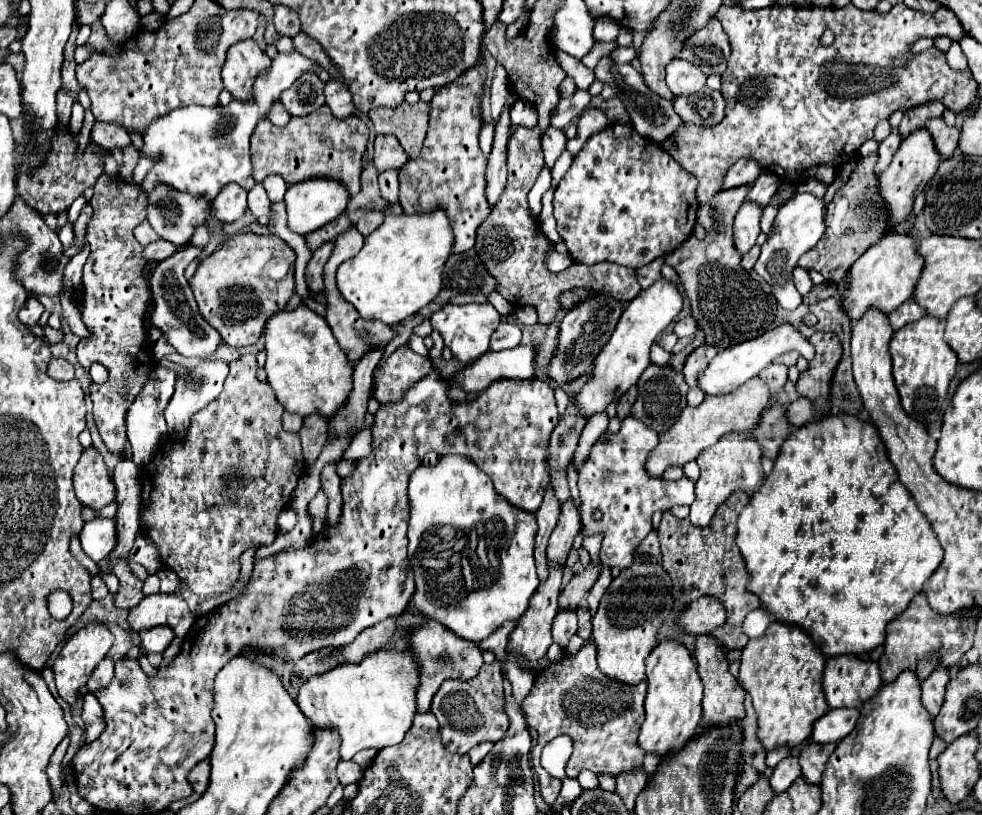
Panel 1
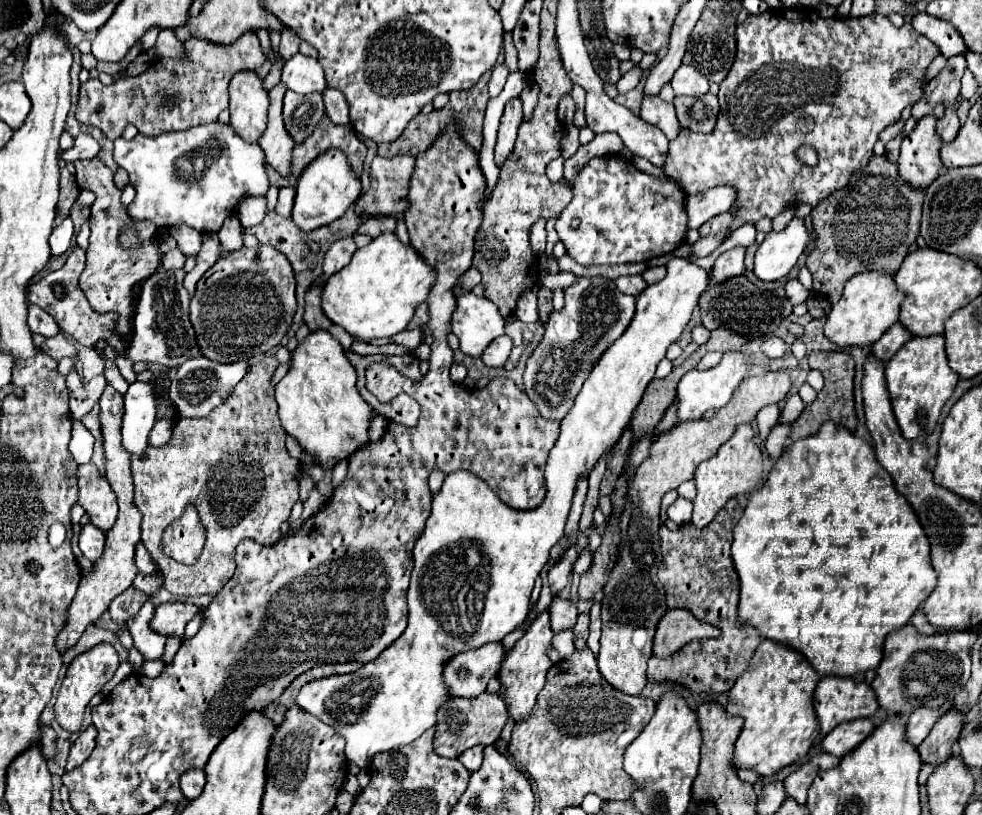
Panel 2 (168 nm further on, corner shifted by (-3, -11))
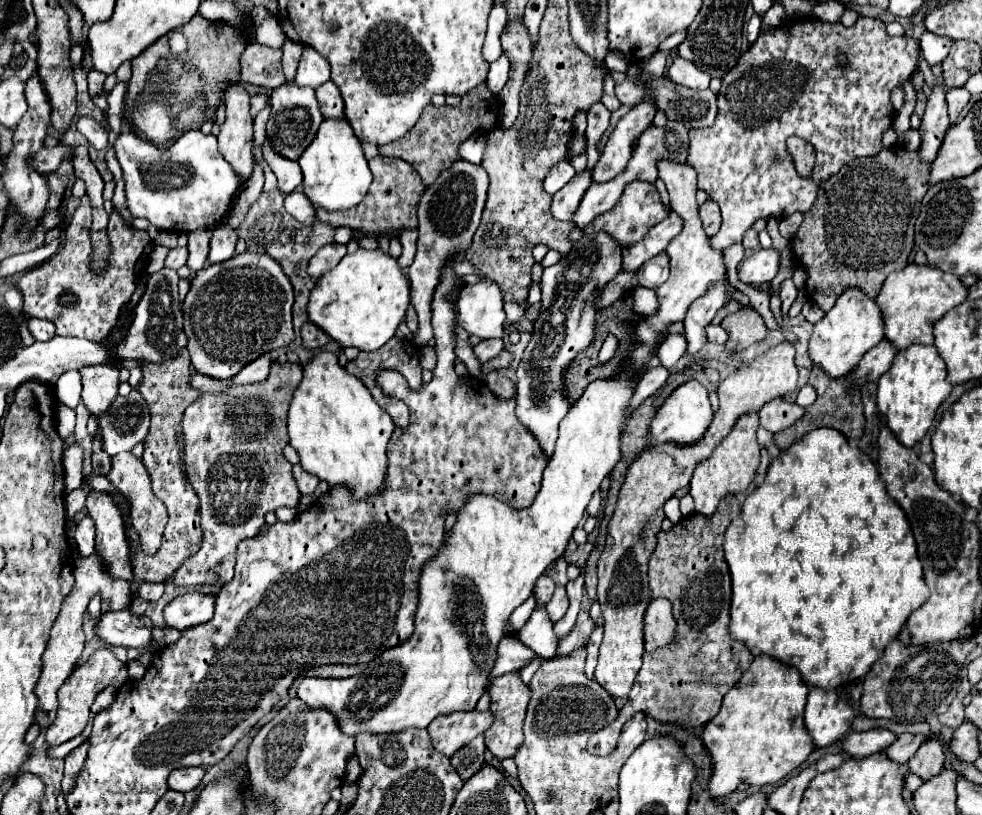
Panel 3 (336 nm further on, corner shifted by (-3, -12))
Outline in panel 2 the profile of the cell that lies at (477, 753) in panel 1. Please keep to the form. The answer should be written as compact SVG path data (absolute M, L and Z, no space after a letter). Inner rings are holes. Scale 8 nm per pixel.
M471 747L467 751L463 751L463 755L459 755L459 761L465 765L465 769L469 771L477 771L483 763L483 747Z

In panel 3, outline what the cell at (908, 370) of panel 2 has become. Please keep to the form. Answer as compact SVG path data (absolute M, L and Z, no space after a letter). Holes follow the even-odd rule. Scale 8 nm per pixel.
M913 344L895 354L893 366L877 382L877 414L885 420L885 426L907 448L913 448L923 440L933 424L935 410L949 396L951 384L947 384L947 370L933 346Z

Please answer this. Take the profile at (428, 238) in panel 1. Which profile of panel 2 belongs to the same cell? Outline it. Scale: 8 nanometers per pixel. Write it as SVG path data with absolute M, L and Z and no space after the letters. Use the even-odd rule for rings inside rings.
M385 231L367 247L357 249L351 263L327 279L323 287L323 311L327 311L333 323L363 341L391 337L407 329L417 307L427 301L435 279L435 267L411 243L401 243L393 231Z

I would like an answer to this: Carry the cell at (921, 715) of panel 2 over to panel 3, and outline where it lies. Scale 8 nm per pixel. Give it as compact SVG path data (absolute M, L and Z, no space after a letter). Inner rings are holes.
M901 734L899 736L899 740L895 742L895 744L891 744L891 748L887 748L887 758L891 760L891 762L895 762L895 764L907 764L913 756L915 756L915 752L917 752L917 748L921 746L925 742L925 738L923 736L915 736L915 734Z

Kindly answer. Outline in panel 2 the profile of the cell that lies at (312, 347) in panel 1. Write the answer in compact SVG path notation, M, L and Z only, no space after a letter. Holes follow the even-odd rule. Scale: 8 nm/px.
M311 331L299 345L295 351L291 351L291 367L287 371L287 375L279 381L279 385L275 387L275 399L279 405L279 419L283 429L293 435L299 445L313 453L317 457L317 461L323 465L325 469L325 479L317 485L319 493L323 497L322 506L325 501L331 497L333 487L331 487L331 469L339 459L349 459L357 449L361 449L367 443L367 427L369 427L369 419L375 415L373 407L359 395L357 387L357 373L351 367L351 361L347 359L345 351L341 349L339 341L335 341L327 331Z

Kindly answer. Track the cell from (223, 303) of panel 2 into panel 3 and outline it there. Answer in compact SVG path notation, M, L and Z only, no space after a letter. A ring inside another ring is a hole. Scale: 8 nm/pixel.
M243 252L223 264L199 270L183 302L183 330L193 368L209 378L227 380L259 356L287 346L295 334L291 324L293 288L279 264L261 252Z

